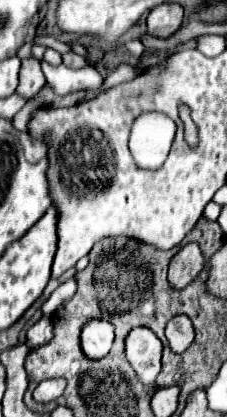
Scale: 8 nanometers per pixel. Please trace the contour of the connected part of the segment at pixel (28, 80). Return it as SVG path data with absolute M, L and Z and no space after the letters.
M30 58L30 60L22 60L20 66L20 84L16 88L16 94L24 96L26 100L30 100L32 96L36 96L46 84L46 78L40 70L40 62Z

